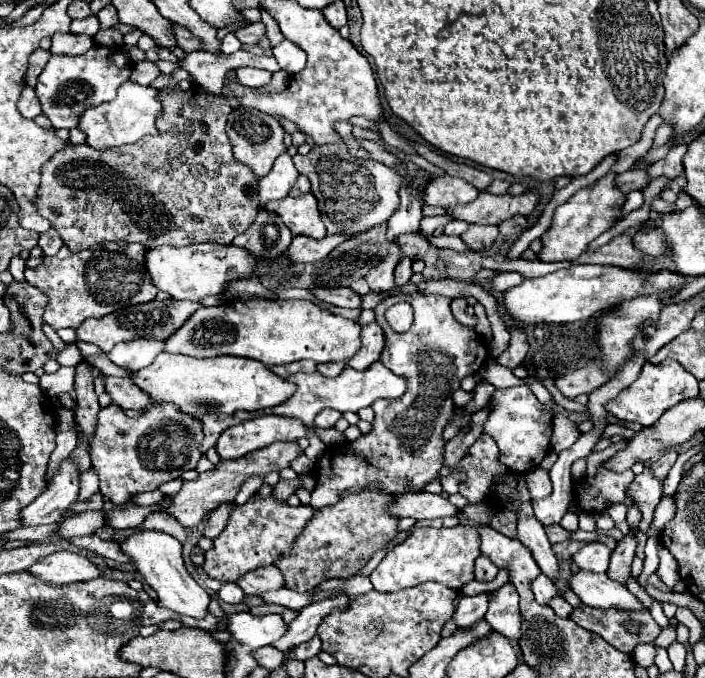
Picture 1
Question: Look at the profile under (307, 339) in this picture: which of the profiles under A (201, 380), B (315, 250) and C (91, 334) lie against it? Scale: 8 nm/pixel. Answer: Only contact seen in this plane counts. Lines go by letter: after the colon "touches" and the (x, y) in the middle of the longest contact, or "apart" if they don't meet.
A: touches (219, 355)
B: apart
C: touches (183, 324)

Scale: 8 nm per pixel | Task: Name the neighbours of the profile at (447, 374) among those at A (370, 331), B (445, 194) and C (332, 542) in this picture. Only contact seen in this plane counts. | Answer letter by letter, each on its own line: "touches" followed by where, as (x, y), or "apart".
A: touches (384, 336)
B: apart
C: touches (357, 492)

